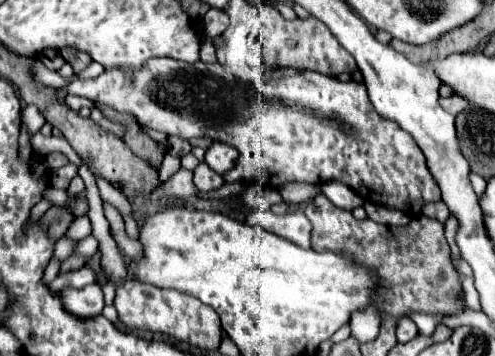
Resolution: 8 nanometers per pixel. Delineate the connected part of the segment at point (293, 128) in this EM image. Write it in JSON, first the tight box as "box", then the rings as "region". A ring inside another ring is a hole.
{"box":[55,58,441,216],"region":[[[153,58],[135,72],[135,82],[131,84],[125,80],[125,72],[103,72],[97,78],[73,80],[67,86],[55,90],[59,102],[63,102],[67,94],[85,96],[89,100],[107,104],[117,112],[131,114],[135,120],[139,120],[139,124],[159,130],[167,136],[177,134],[187,140],[207,136],[235,146],[239,150],[237,168],[223,174],[225,182],[249,182],[263,178],[263,184],[277,188],[285,182],[323,184],[329,180],[339,180],[353,188],[361,198],[403,210],[411,216],[419,216],[425,202],[441,200],[441,190],[431,176],[425,156],[417,148],[411,134],[399,128],[393,120],[383,118],[379,112],[375,112],[367,96],[365,84],[359,84],[355,80],[341,82],[333,76],[325,76],[313,70],[283,68],[277,70],[269,80],[263,80],[255,88],[251,88],[237,80],[235,74],[219,62],[183,64],[167,58]],[[213,80],[221,84],[221,88],[215,92]]]}

